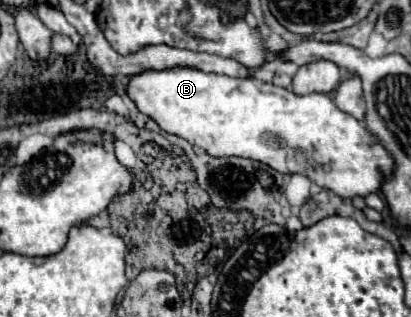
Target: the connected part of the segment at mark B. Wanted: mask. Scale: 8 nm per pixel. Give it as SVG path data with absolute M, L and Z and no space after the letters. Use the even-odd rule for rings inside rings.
M175 67L175 69L161 69L161 71L155 71L155 69L147 69L143 73L137 73L137 75L131 75L129 77L129 85L127 85L127 95L133 99L133 103L137 105L137 109L141 113L145 113L147 117L151 117L163 131L171 133L171 135L177 135L177 137L183 137L187 139L191 145L203 149L205 153L209 153L211 157L231 157L231 155L237 155L237 157L247 157L247 159L253 159L253 161L259 161L279 173L301 173L301 175L307 175L313 183L317 183L319 187L323 189L329 189L341 197L355 197L355 195L369 195L369 193L375 193L379 191L381 187L381 179L385 175L389 175L395 167L395 161L393 157L383 149L383 145L365 129L365 123L357 121L355 117L343 113L337 109L337 105L327 97L327 95L321 95L321 93L311 93L311 95L295 95L293 91L287 91L283 87L277 87L273 83L265 83L265 81L257 81L257 79L233 79L233 77L227 77L227 75L217 75L217 73L203 73L199 69L193 69L193 67Z

